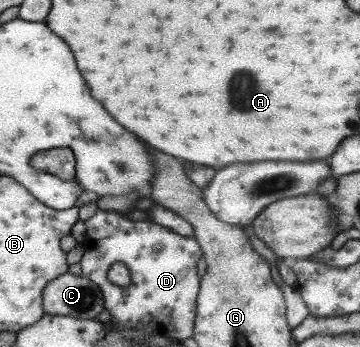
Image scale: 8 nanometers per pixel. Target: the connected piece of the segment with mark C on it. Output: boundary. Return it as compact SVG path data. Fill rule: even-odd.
M67 272L44 289L44 311L50 315L97 320L106 308L100 286L82 275Z

